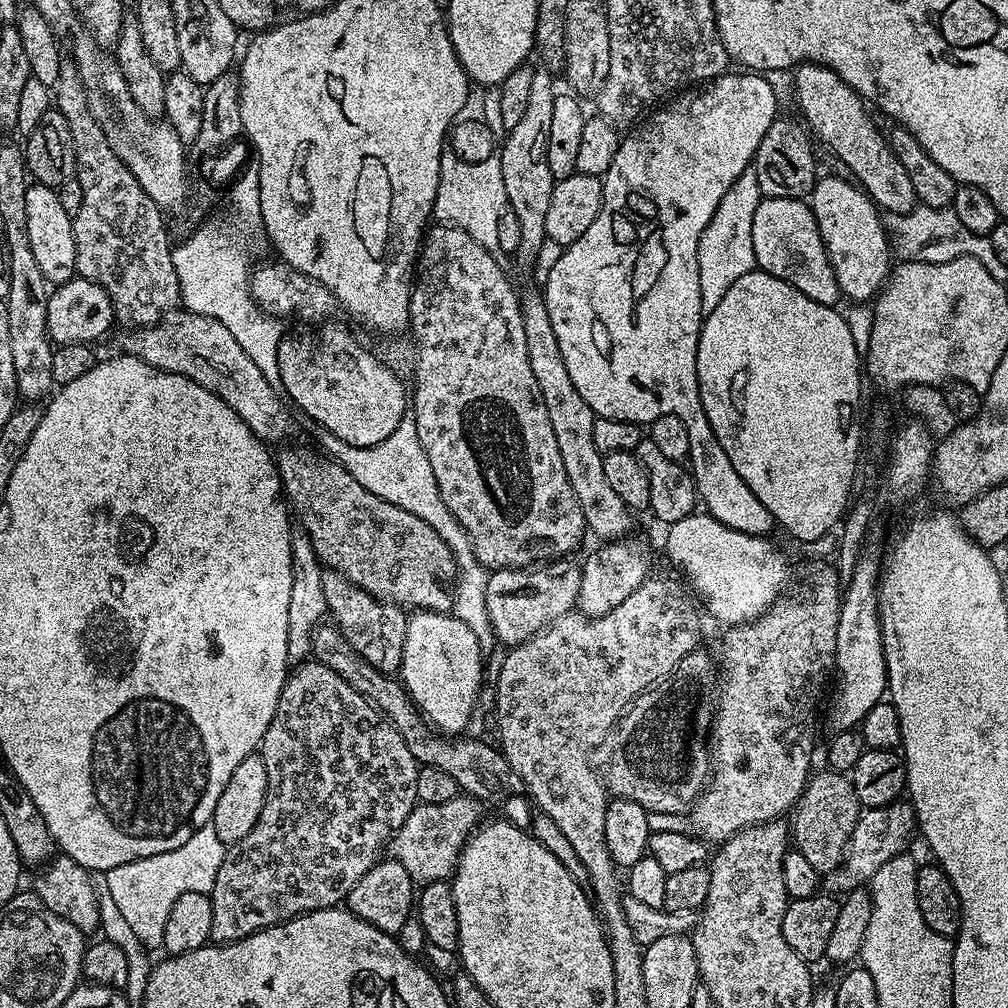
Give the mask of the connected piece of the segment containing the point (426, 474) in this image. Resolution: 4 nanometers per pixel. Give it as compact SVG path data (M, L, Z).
M406 414L390 438L365 448L350 446L342 442L342 438L335 438L334 434L324 429L319 429L317 433L319 444L327 451L324 452L342 465L352 475L354 482L358 482L358 486L366 486L370 494L378 494L378 498L394 506L402 506L402 510L410 510L414 518L422 518L422 522L438 530L438 538L450 546L456 559L456 574L464 583L464 596L468 594L468 600L482 600L482 592L486 592L486 582L490 575L489 569L478 562L466 530L462 530L458 518L454 518L454 514L446 510L446 502L442 502L438 482L434 482L434 470L430 470L430 458L426 458L426 450L422 450L422 442L418 442L415 416Z

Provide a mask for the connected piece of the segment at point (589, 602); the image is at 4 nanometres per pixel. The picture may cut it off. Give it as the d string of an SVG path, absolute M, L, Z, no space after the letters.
M621 538L601 543L597 552L590 553L582 560L582 586L578 590L576 608L584 615L601 616L614 610L614 606L626 602L626 598L630 598L630 594L634 594L634 590L649 579L648 548L642 541L632 539Z

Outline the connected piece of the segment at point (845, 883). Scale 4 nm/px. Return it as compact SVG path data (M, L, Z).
M897 802L883 804L881 808L864 808L858 822L848 839L844 858L834 870L823 873L822 888L828 894L847 894L863 889L872 879L872 875L890 858L901 855L912 840L912 832L917 831L916 814L911 803Z

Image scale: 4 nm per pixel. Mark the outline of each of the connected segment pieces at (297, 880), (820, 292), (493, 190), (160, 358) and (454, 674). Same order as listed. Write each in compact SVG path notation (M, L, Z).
M300 662L291 669L290 675L284 681L284 689L280 691L280 701L276 707L274 718L262 738L259 749L260 757L266 762L268 785L266 786L266 802L262 806L262 814L258 814L258 822L242 842L231 845L222 858L222 866L218 866L218 878L214 878L214 886L210 893L214 906L214 926L212 940L217 944L229 944L235 940L246 938L255 932L293 920L304 912L313 912L319 908L335 908L341 902L347 901L350 890L354 890L354 882L362 878L362 874L370 871L377 863L380 851L385 851L386 845L396 831L406 822L418 801L416 799L416 783L418 782L418 765L410 754L406 742L398 729L371 704L370 701L354 686L350 686L341 676L334 674L328 666L317 662Z
M773 196L761 199L758 210L754 210L752 227L756 267L774 278L782 278L782 282L794 286L794 290L802 290L806 298L822 302L822 306L836 306L842 300L838 278L820 237L813 205L804 203L808 202Z
M446 150L440 156L440 173L432 216L441 225L460 228L487 252L500 252L498 246L498 217L508 208L506 182L502 182L502 166L499 159L486 162L462 162L453 152Z
M180 310L155 326L128 330L123 334L125 336L121 338L120 344L127 355L137 356L139 360L146 361L150 367L162 372L185 376L198 382L198 386L206 386L206 390L222 398L222 402L226 402L226 406L230 406L230 410L242 418L242 422L259 440L273 442L287 438L292 420L284 409L285 401L281 393L273 390L270 382L262 378L262 370L254 366L246 350L238 346L234 334L230 334L222 322Z
M416 610L409 615L406 626L406 642L402 646L402 662L399 679L408 697L416 705L417 712L441 734L460 734L472 720L472 711L478 708L480 690L486 680L486 658L480 652L478 638L463 622L446 612Z

